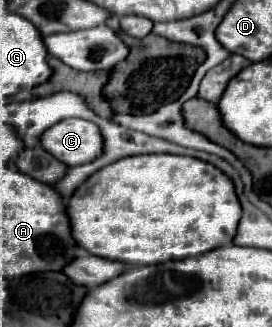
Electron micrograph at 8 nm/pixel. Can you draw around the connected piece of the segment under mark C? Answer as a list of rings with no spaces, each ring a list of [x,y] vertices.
[[[66,118],[44,130],[40,144],[58,162],[66,166],[80,166],[94,160],[102,152],[102,136],[94,124],[78,118]]]

